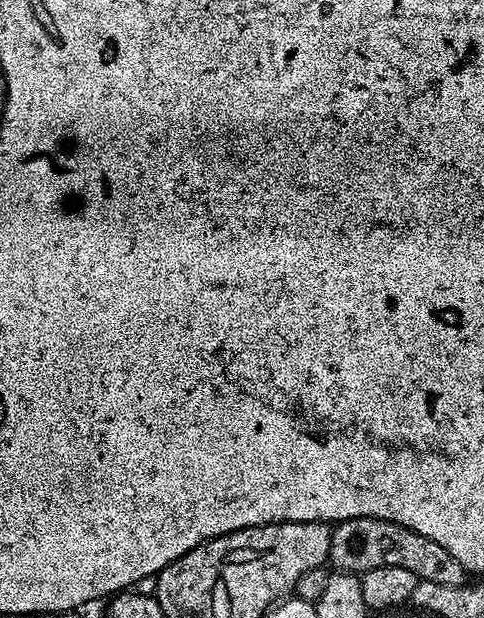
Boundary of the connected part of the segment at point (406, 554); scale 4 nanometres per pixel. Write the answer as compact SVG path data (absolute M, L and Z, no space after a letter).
M349 518L337 523L330 532L329 565L335 571L359 576L367 574L372 568L408 568L418 579L432 584L448 584L449 586L465 586L468 572L436 540L428 540L428 536L420 536L420 532L412 532L412 528L404 528L392 520L379 518Z

